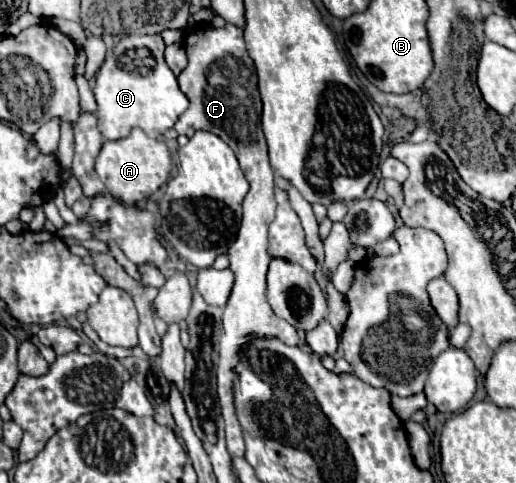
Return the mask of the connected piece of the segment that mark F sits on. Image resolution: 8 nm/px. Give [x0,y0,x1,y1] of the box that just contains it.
[178,24,298,456]

